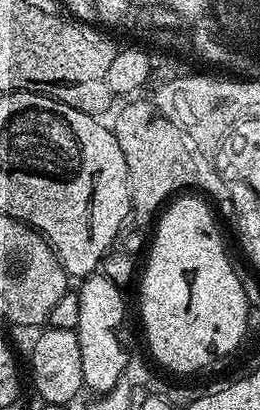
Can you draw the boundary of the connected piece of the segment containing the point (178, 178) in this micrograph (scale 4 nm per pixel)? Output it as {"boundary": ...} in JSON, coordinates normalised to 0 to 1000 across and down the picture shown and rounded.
{"boundary":[[[535,241],[492,244],[504,249],[446,280],[435,322],[450,349],[465,349],[465,368],[481,378],[488,454],[504,468],[504,520],[523,541],[550,544],[562,529],[592,532],[677,476],[731,463],[719,461],[731,451],[762,454],[762,412],[746,398],[758,373],[712,327],[681,310],[665,310],[665,300],[650,300],[650,290],[635,290],[635,280],[619,280],[577,244],[519,244]]]}

